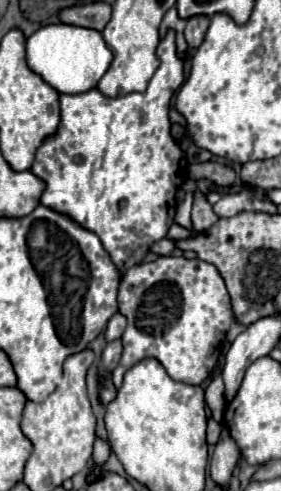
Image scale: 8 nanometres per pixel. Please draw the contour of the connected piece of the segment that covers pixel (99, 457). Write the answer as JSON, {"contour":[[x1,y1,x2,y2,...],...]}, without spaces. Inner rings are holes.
{"contour":[[97,439,97,441,95,441,95,451,93,451,95,463,97,463,97,465,103,465,103,463,107,461,107,457,109,457,109,445,107,445,105,441]]}

